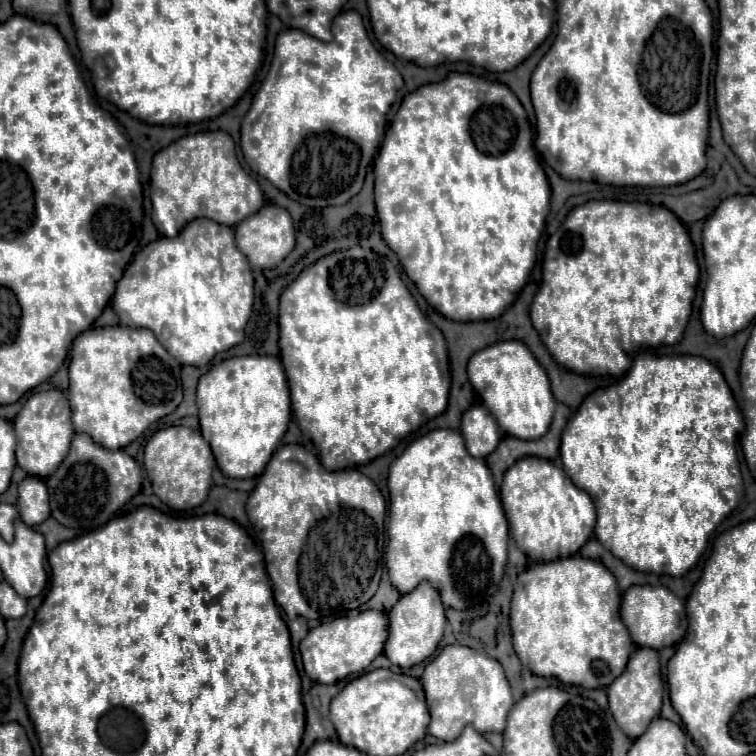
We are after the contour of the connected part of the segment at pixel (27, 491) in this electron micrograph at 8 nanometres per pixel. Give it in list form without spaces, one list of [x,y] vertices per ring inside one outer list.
[[[27,476],[19,484],[17,508],[19,508],[21,520],[27,526],[37,526],[43,520],[47,520],[51,510],[49,510],[49,498],[47,498],[47,486],[45,486],[45,482],[39,480],[39,478]]]

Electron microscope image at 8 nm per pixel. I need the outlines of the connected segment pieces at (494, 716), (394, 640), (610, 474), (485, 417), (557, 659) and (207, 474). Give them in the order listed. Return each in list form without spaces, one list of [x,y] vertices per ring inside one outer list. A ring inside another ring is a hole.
[[[451,644],[427,664],[421,684],[431,714],[429,734],[439,740],[455,740],[465,726],[475,722],[477,732],[503,732],[507,714],[513,706],[511,686],[505,678],[501,664],[485,654],[479,654],[467,646]]]
[[[421,582],[411,594],[401,596],[401,600],[389,612],[389,638],[385,642],[385,656],[391,660],[391,664],[403,670],[427,660],[433,656],[439,640],[443,638],[445,622],[447,618],[439,592],[429,582]]]
[[[637,354],[633,358],[631,370],[625,374],[625,378],[609,386],[607,390],[597,390],[577,410],[577,414],[569,420],[567,430],[563,432],[561,438],[561,462],[565,474],[585,490],[597,508],[597,524],[595,524],[595,536],[597,540],[619,560],[623,560],[627,566],[639,570],[639,572],[653,572],[653,574],[665,574],[665,576],[683,576],[687,574],[697,560],[701,558],[703,550],[707,548],[709,536],[713,530],[731,514],[731,510],[737,508],[739,498],[743,494],[743,480],[741,480],[741,470],[737,462],[737,438],[745,430],[745,420],[743,414],[739,412],[733,394],[717,366],[713,366],[709,360],[701,356],[675,356],[675,358],[659,358],[659,356],[647,356],[647,354]]]
[[[473,406],[463,414],[461,434],[469,454],[475,458],[487,458],[501,440],[495,416],[485,406]]]
[[[581,556],[559,558],[555,562],[533,564],[517,576],[515,598],[511,606],[513,648],[525,668],[537,676],[557,678],[565,686],[605,688],[625,670],[633,640],[619,618],[621,594],[615,576],[601,564]]]
[[[171,426],[153,434],[145,446],[145,470],[153,484],[155,496],[173,510],[191,510],[203,504],[212,485],[215,458],[199,430]]]

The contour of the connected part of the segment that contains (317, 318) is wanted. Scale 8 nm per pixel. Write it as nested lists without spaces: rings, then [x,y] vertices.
[[[361,246],[343,250],[343,252],[333,252],[315,264],[311,264],[305,272],[301,272],[281,294],[279,302],[279,348],[281,348],[281,362],[289,380],[291,388],[291,406],[293,414],[297,418],[297,424],[301,432],[311,438],[311,442],[317,446],[321,464],[327,470],[345,470],[353,466],[361,466],[375,460],[377,457],[391,450],[413,430],[417,430],[423,422],[439,416],[447,408],[447,398],[449,398],[449,386],[451,386],[451,376],[449,376],[449,360],[447,360],[447,346],[445,338],[439,328],[435,328],[427,316],[419,310],[417,302],[409,294],[407,286],[403,284],[399,270],[383,256],[363,250]]]

